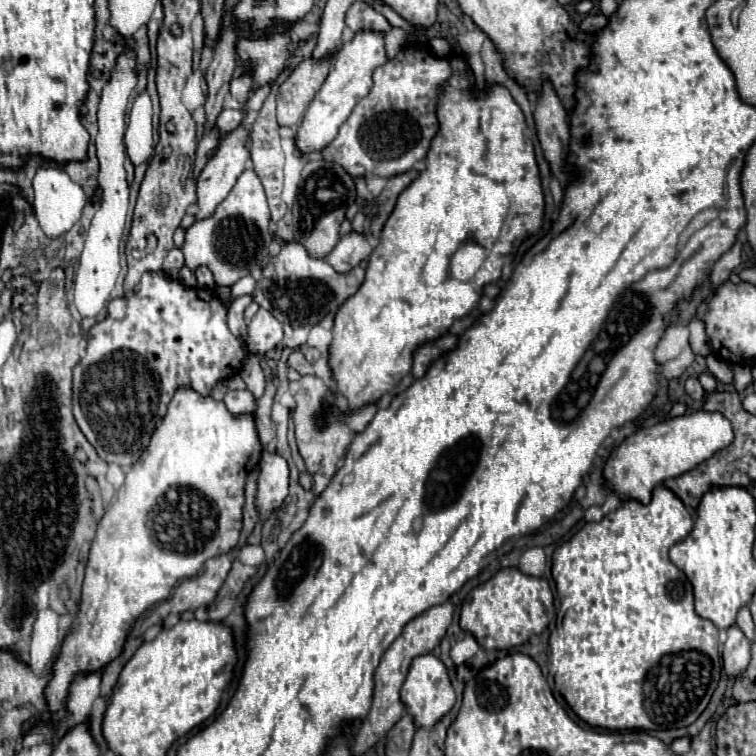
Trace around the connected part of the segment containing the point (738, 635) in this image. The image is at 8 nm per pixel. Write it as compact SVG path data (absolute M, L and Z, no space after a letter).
M737 625L727 629L727 641L723 645L723 667L727 675L737 677L737 673L745 673L745 665L749 665L749 639Z

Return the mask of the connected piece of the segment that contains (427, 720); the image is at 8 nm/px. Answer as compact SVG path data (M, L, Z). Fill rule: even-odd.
M425 653L425 655L419 655L411 661L409 673L407 673L405 683L401 687L401 701L405 703L407 711L413 713L417 727L433 727L453 707L455 691L449 681L447 667L443 665L443 661L437 655Z

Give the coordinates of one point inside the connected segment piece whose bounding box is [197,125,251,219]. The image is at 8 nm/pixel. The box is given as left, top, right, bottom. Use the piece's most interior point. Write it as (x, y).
(227, 163)

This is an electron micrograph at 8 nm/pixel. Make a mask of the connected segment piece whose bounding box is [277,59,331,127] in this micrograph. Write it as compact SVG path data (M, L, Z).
M305 59L293 69L293 73L279 87L277 95L279 125L287 127L299 125L307 105L313 101L315 93L323 85L329 69L331 61L317 61L317 59Z

